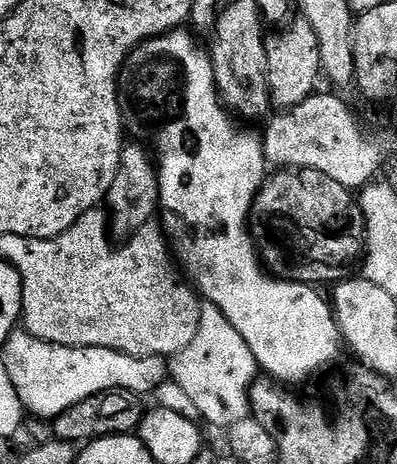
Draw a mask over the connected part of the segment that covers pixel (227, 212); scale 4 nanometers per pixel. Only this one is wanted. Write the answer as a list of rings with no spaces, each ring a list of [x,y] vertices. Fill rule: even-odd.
[[[174,30],[165,32],[162,36],[152,36],[151,39],[144,40],[141,45],[130,52],[125,59],[125,64],[121,67],[121,75],[117,81],[117,101],[121,104],[121,116],[125,119],[125,127],[130,137],[145,138],[141,136],[153,136],[157,132],[155,156],[159,161],[157,177],[159,178],[159,194],[161,195],[159,223],[165,229],[165,235],[176,263],[183,269],[184,275],[191,281],[194,289],[208,303],[215,305],[223,314],[223,318],[227,318],[227,322],[231,322],[231,326],[235,326],[235,330],[239,330],[243,342],[247,342],[250,357],[257,361],[258,369],[282,385],[297,386],[293,384],[301,384],[304,380],[311,379],[320,368],[327,367],[340,354],[341,348],[343,352],[343,341],[341,332],[337,329],[337,319],[333,317],[330,301],[326,297],[324,300],[317,293],[320,291],[316,287],[290,280],[279,280],[263,267],[261,257],[257,255],[257,245],[251,235],[251,213],[253,211],[253,199],[256,198],[261,185],[265,183],[267,175],[265,146],[258,133],[256,136],[255,133],[248,132],[245,128],[237,128],[238,121],[230,115],[217,94],[210,53],[204,47],[201,49],[197,45],[196,38],[198,39],[198,37],[192,31],[189,31],[190,33],[185,31]]]

